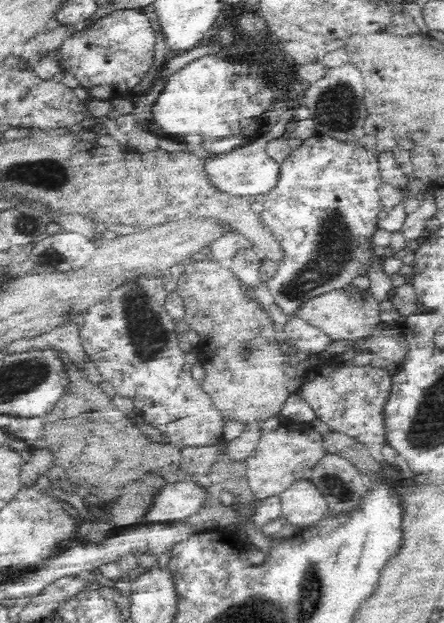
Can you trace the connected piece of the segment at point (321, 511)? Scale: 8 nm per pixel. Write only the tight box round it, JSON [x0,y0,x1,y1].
[281,479,328,530]

